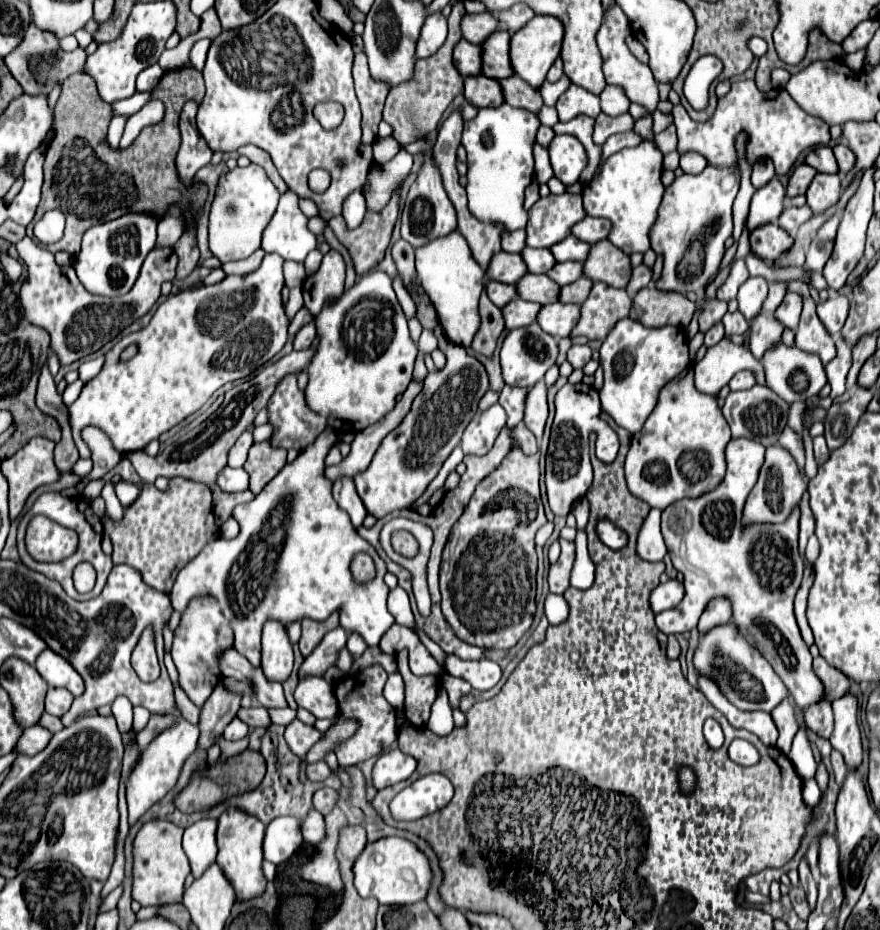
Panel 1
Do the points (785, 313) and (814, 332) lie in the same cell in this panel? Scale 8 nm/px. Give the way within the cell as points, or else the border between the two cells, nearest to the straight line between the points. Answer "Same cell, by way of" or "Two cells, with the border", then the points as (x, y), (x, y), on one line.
Two cells, with the border (787, 292), (796, 292), (796, 294), (799, 294), (803, 299), (803, 307), (800, 315), (800, 322), (796, 331)

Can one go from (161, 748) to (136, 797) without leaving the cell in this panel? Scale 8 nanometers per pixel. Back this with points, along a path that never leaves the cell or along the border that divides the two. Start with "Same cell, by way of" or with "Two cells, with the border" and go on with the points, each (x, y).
Same cell, by way of (144, 773)

